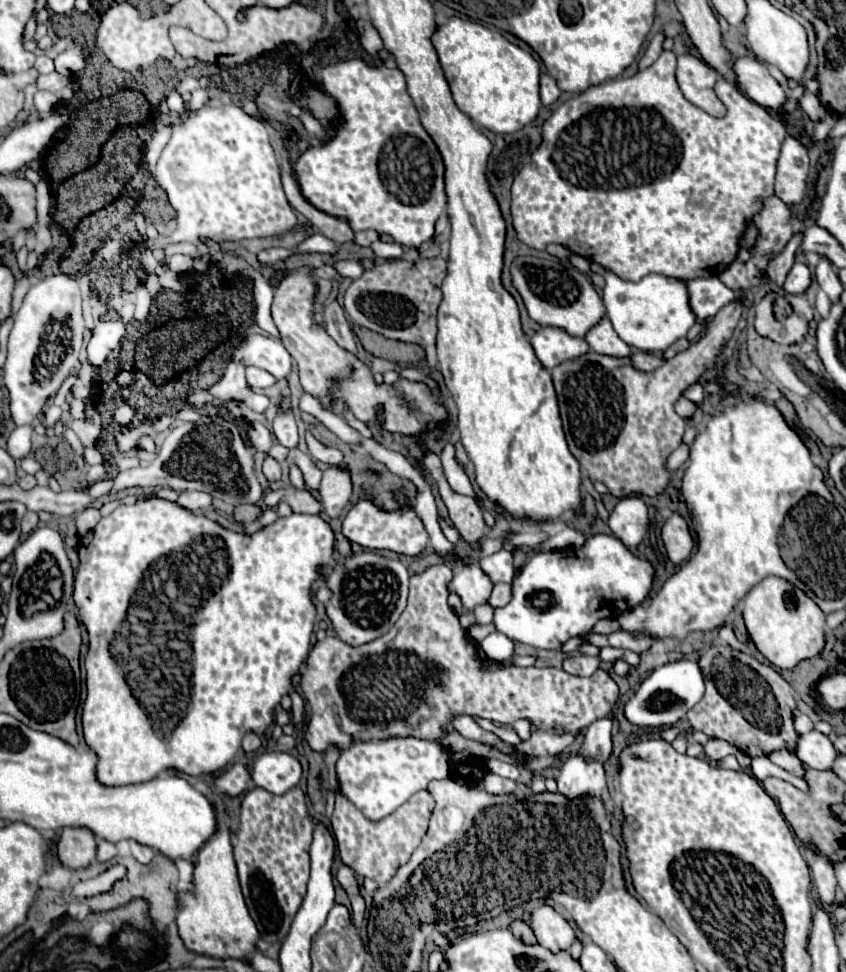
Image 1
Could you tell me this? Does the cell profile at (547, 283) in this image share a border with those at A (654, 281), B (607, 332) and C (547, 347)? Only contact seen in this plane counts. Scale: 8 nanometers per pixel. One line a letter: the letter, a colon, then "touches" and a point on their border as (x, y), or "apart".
A: touches (603, 303)
B: touches (593, 326)
C: touches (564, 330)

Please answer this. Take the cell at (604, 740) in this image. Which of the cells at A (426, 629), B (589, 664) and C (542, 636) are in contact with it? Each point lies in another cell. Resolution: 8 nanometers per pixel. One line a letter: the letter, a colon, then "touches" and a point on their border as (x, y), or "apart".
A: touches (590, 724)
B: apart
C: apart

